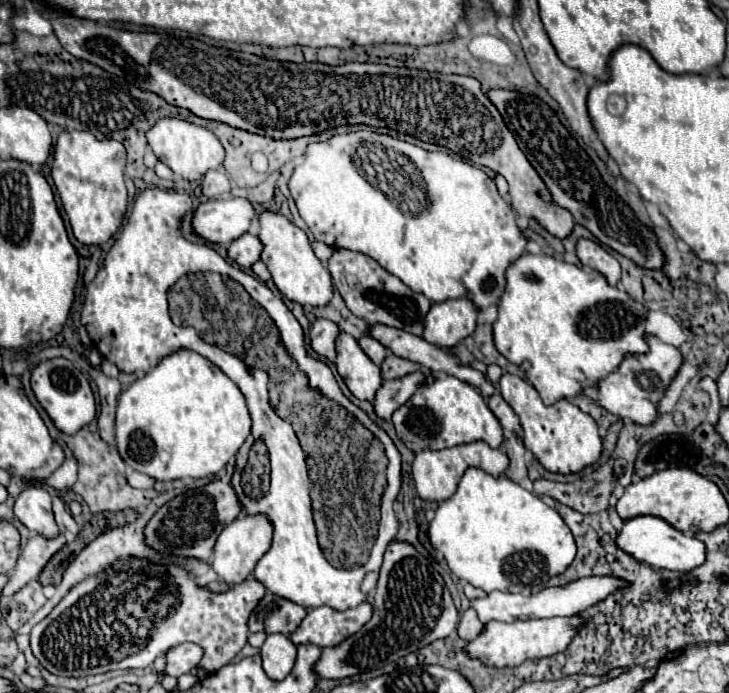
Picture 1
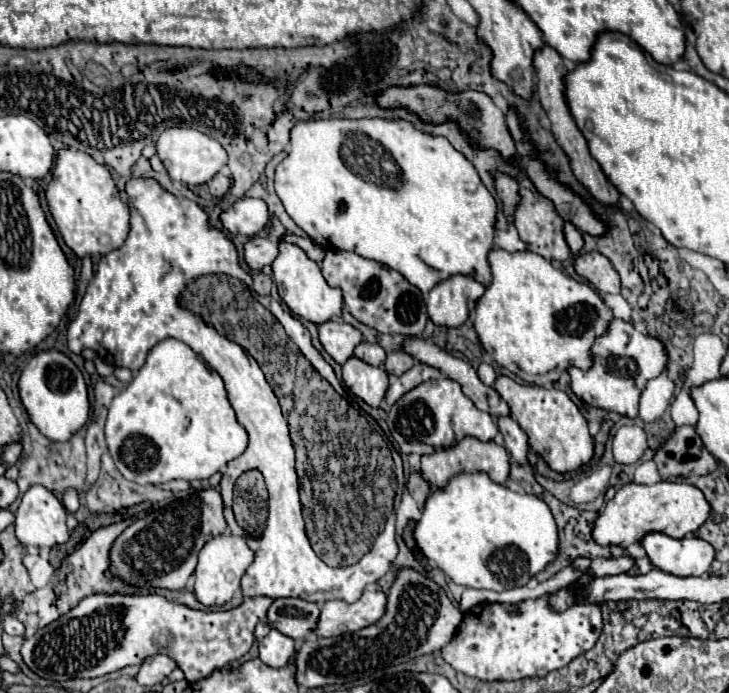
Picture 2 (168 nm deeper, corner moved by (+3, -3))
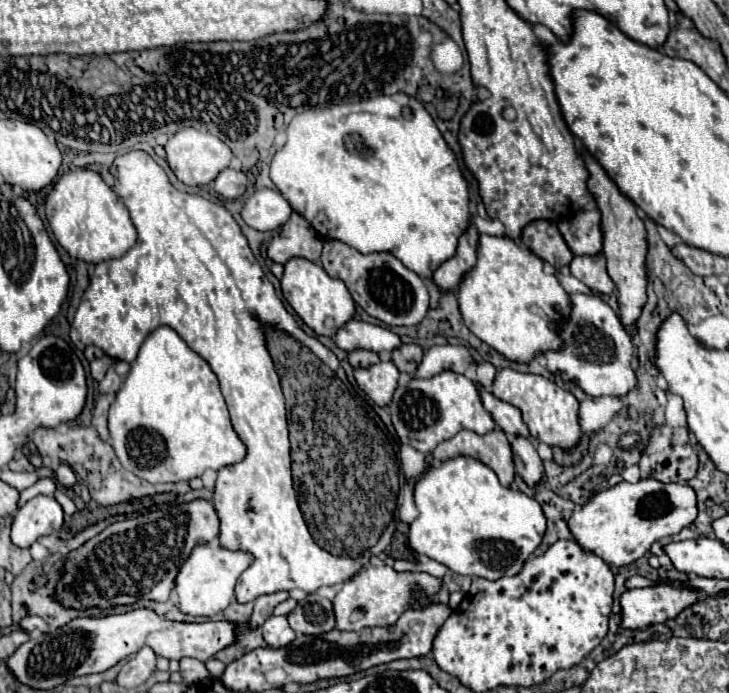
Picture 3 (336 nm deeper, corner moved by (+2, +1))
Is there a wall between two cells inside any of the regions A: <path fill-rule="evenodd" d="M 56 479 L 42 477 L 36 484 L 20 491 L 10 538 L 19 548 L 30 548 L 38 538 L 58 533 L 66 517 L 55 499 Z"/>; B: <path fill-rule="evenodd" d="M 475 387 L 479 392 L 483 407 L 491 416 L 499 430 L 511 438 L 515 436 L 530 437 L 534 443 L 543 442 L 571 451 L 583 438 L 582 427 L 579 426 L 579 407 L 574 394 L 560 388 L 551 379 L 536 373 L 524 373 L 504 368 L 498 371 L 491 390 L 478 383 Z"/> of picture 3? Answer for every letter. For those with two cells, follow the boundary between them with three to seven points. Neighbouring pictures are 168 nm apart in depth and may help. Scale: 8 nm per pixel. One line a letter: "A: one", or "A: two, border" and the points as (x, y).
A: two, border (52, 497), (50, 495), (37, 494), (20, 508), (16, 509)
B: two, border (491, 390), (495, 396), (512, 404), (520, 412), (522, 421), (528, 429), (530, 436)

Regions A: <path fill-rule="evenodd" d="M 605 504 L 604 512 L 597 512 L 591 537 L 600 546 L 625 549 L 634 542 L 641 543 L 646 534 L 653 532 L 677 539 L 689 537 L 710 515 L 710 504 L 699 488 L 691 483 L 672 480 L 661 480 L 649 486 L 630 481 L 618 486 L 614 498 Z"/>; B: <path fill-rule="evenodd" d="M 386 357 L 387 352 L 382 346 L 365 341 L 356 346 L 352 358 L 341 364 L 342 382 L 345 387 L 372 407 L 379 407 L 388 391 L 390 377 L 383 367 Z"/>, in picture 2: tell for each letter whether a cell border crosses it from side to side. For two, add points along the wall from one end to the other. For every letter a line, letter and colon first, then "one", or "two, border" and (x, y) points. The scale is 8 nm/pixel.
A: one
B: two, border (353, 355), (372, 366), (382, 367)

